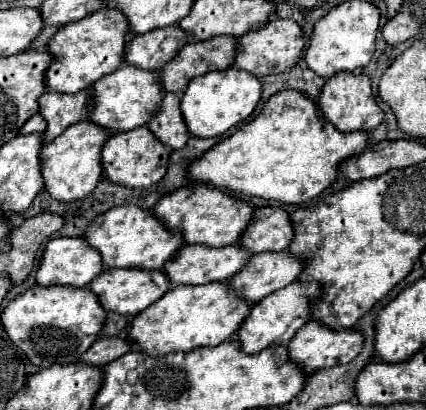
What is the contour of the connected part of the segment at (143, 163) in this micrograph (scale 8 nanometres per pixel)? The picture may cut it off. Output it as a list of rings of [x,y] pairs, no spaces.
[[[137,127],[127,133],[111,135],[103,147],[103,173],[109,181],[123,187],[151,187],[159,183],[169,165],[169,151],[147,127]]]

